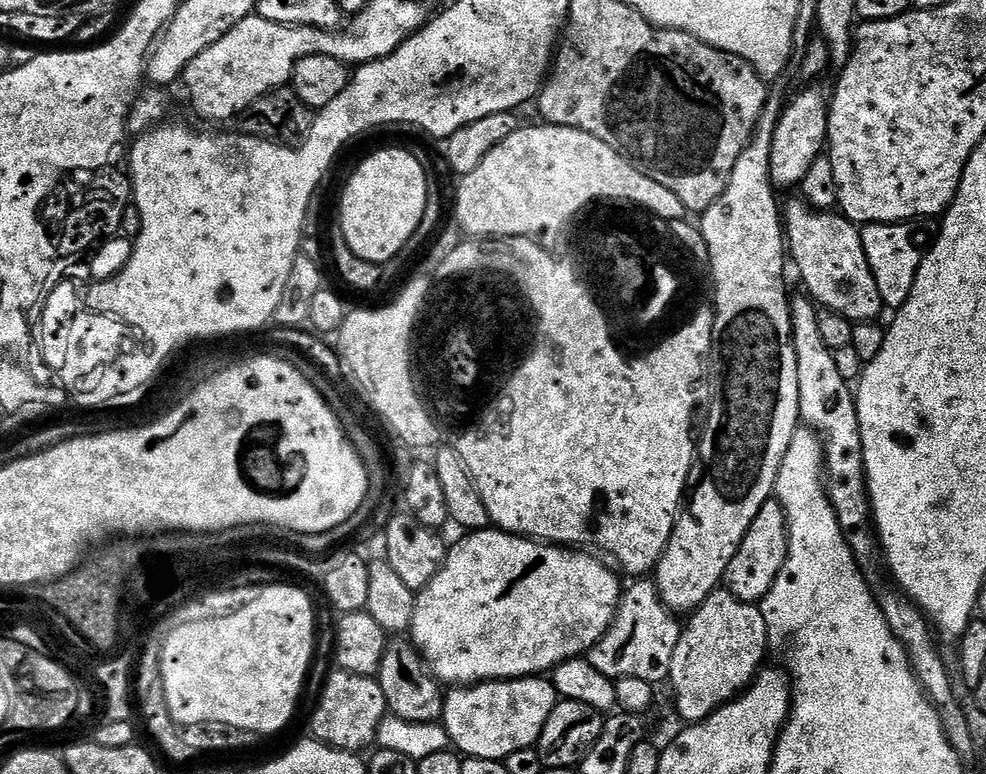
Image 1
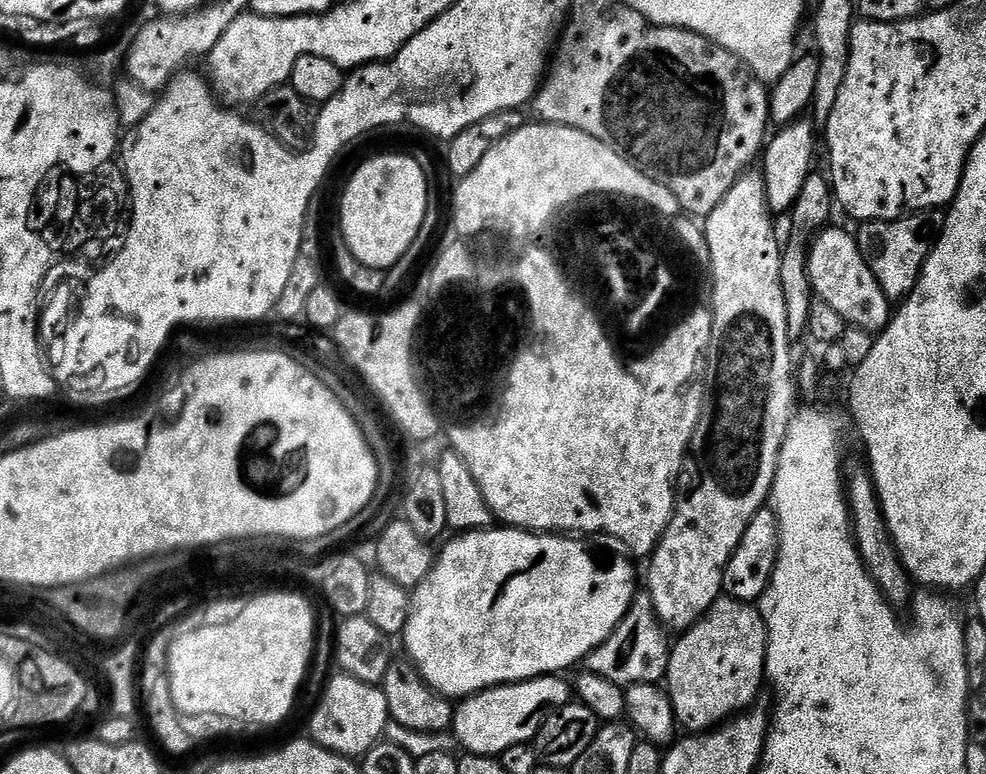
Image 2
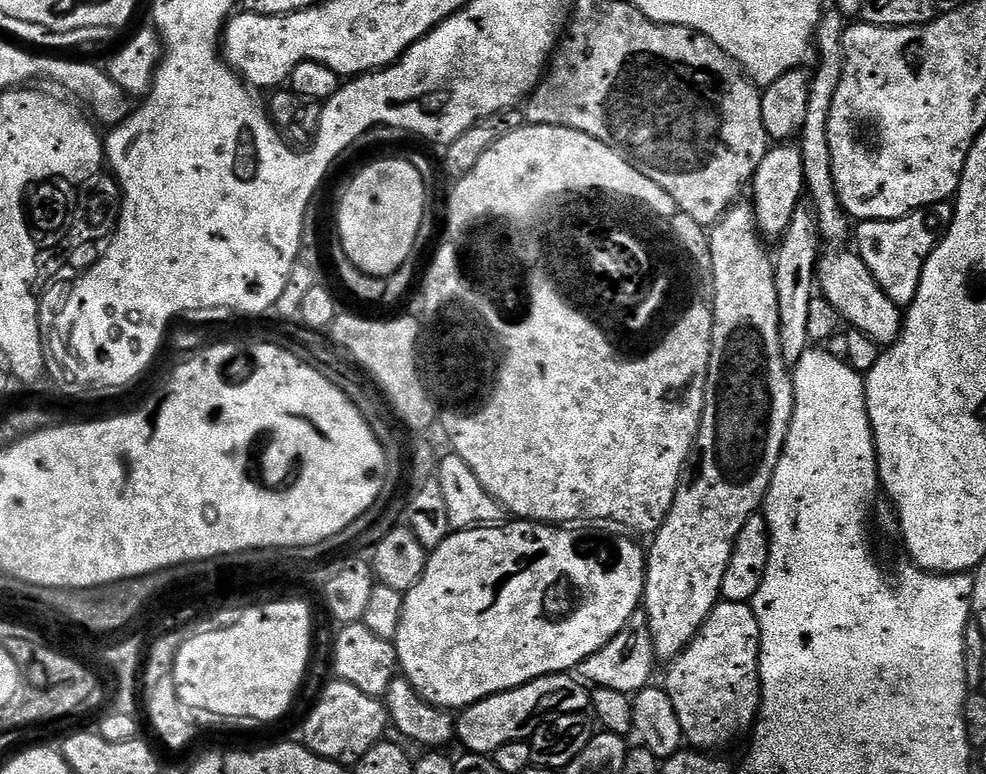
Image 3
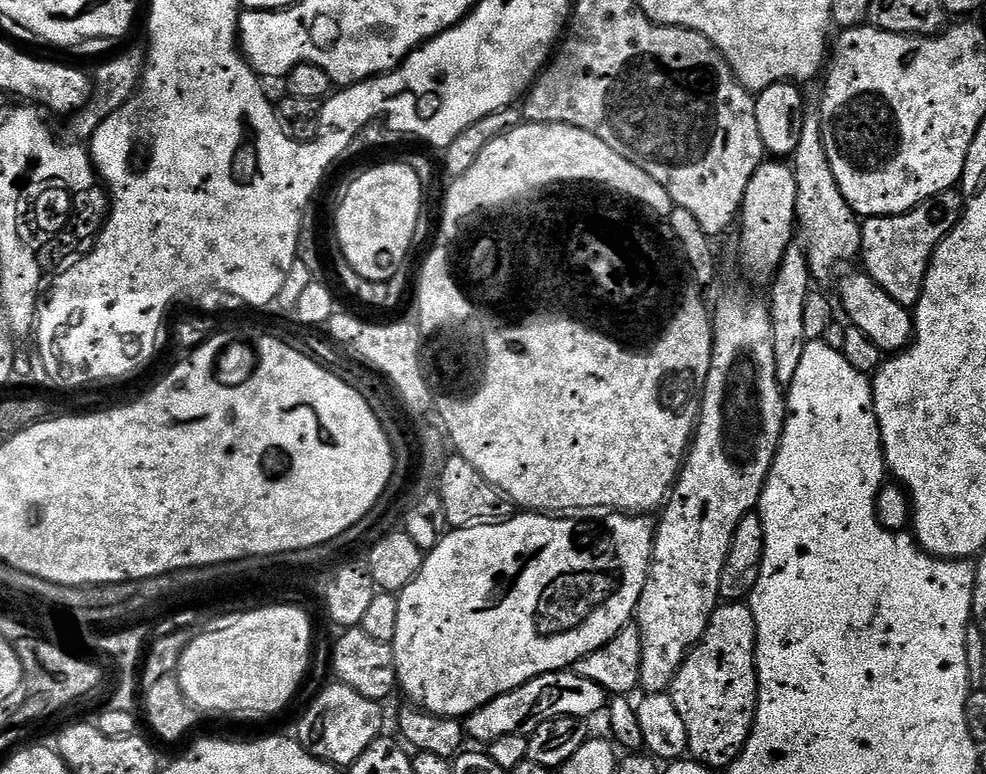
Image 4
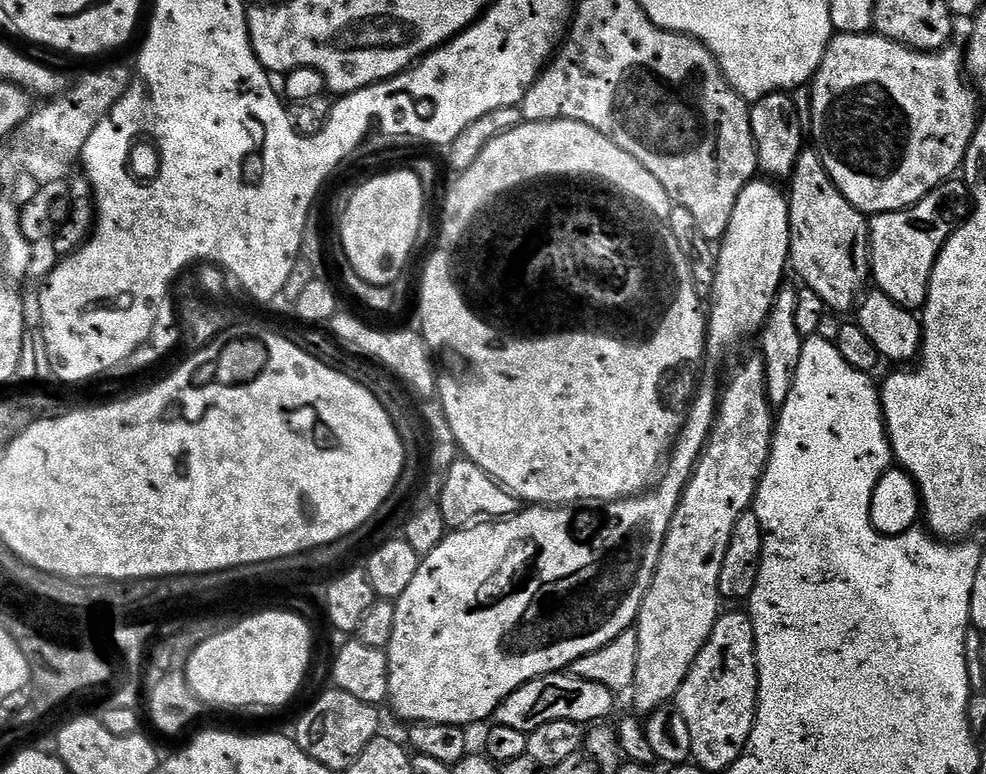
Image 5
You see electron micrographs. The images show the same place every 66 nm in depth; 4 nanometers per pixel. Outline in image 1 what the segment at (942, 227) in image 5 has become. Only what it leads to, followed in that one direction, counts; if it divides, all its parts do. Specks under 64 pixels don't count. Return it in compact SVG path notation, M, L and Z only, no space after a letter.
M901 222L899 224L865 224L860 228L862 246L866 250L866 262L874 274L878 286L881 305L895 310L904 305L914 290L914 278L918 278L924 253L930 247L930 235L920 222Z

